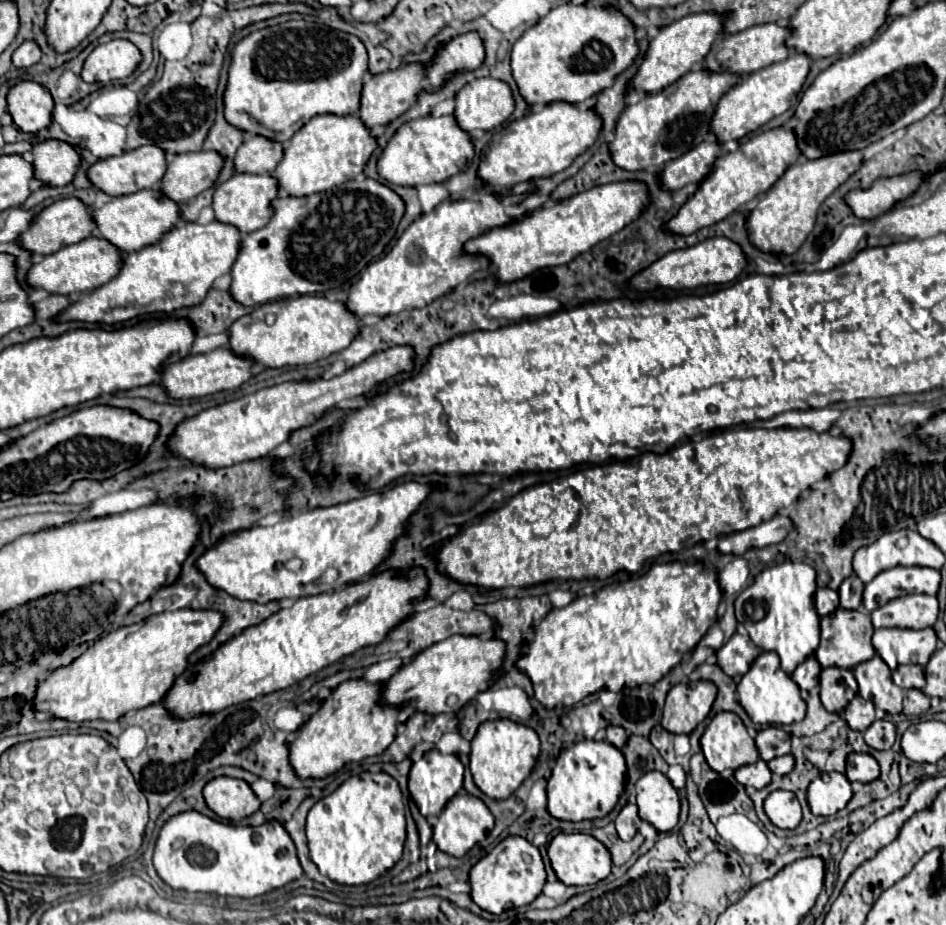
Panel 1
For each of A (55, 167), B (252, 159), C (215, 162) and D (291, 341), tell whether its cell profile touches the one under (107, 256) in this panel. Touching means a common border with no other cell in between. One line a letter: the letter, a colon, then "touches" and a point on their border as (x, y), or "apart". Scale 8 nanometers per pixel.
A: apart
B: apart
C: apart
D: apart

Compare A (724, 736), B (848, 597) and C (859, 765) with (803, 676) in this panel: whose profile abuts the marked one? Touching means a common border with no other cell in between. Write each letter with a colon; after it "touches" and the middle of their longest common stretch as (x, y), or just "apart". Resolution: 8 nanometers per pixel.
A: apart
B: apart
C: apart

